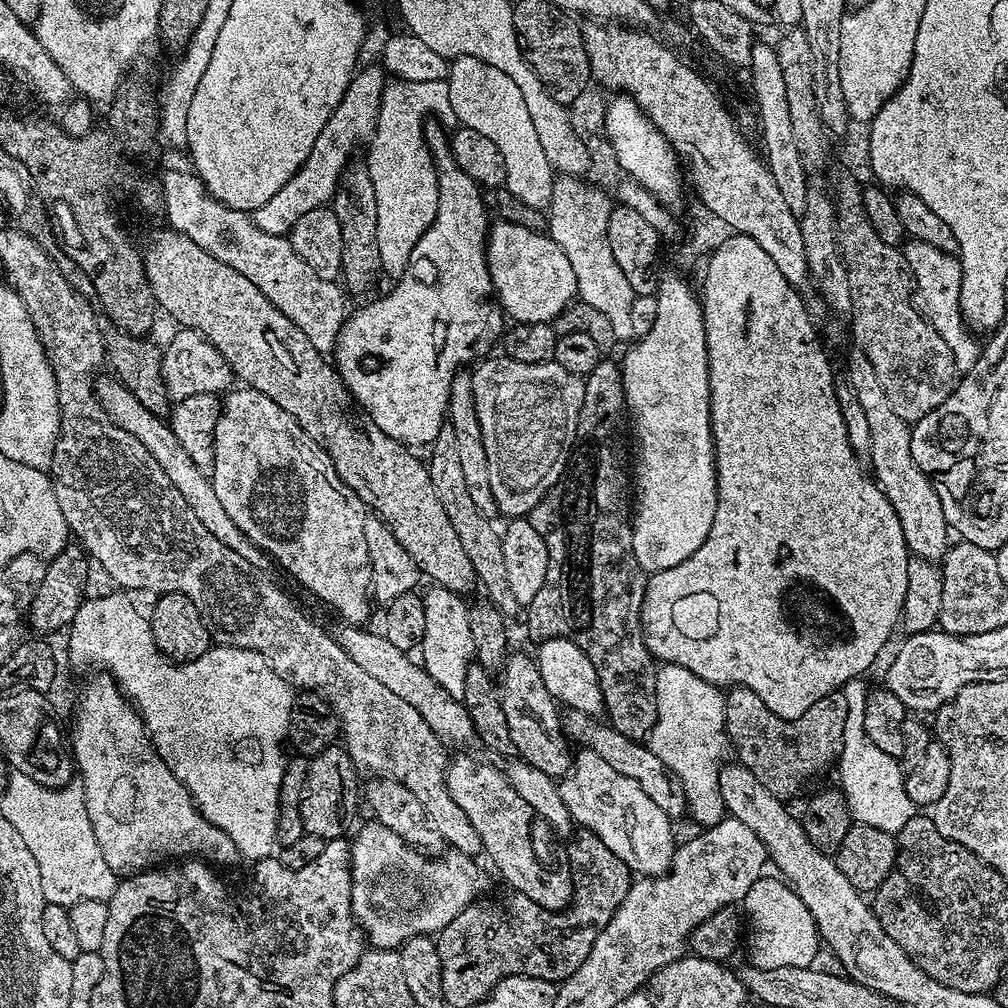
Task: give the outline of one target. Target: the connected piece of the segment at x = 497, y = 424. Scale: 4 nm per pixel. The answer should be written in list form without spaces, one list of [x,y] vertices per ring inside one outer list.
[[[497,354],[482,360],[475,365],[476,372],[473,371],[471,377],[488,468],[499,479],[500,476],[504,479],[506,487],[524,495],[501,495],[498,508],[501,513],[505,512],[505,517],[524,518],[565,471],[582,410],[584,381],[558,366],[555,359],[527,364]]]

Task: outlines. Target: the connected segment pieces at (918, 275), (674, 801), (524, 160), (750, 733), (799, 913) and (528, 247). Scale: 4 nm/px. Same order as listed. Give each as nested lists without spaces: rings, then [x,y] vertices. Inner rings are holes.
[[[909,239],[902,248],[906,258],[906,266],[910,266],[915,295],[918,297],[919,307],[928,324],[938,330],[938,338],[950,346],[950,354],[954,354],[956,371],[968,374],[977,367],[982,356],[982,344],[964,323],[964,315],[960,309],[960,295],[962,294],[962,266],[959,259],[949,252],[934,250],[934,246],[926,246],[926,242]]]
[[[568,708],[562,716],[563,732],[569,741],[577,740],[577,745],[591,748],[594,754],[598,754],[598,758],[606,758],[606,763],[614,766],[614,770],[634,778],[634,782],[638,782],[638,786],[642,786],[642,790],[650,794],[655,804],[662,806],[662,810],[669,818],[677,818],[676,816],[682,814],[684,816],[686,805],[679,777],[663,765],[661,759],[656,758],[641,741],[632,740],[607,723],[599,724],[600,722],[599,719],[587,716],[585,712],[573,708]]]
[[[473,56],[455,57],[447,69],[446,81],[449,86],[450,105],[453,107],[457,121],[463,127],[478,130],[478,134],[490,138],[490,142],[494,142],[494,146],[502,154],[503,187],[508,188],[510,194],[514,194],[514,198],[518,198],[526,206],[547,209],[551,202],[554,169],[546,158],[546,150],[542,150],[542,142],[538,142],[538,130],[534,130],[534,122],[530,118],[526,101],[522,98],[522,90],[518,90],[518,85],[509,76],[502,74],[502,70],[494,70],[494,66]]]
[[[737,687],[731,689],[724,696],[725,726],[734,752],[736,748],[735,759],[743,764],[746,770],[750,770],[750,774],[754,774],[754,778],[758,778],[758,782],[762,782],[762,786],[770,790],[770,794],[785,802],[791,801],[791,796],[798,795],[807,780],[814,779],[819,772],[826,771],[831,764],[833,767],[846,747],[844,735],[850,726],[850,720],[848,720],[848,700],[843,696],[844,694],[840,690],[826,694],[818,698],[818,702],[814,702],[814,706],[806,710],[806,714],[787,720],[778,718],[778,714],[774,714],[774,710],[770,710],[770,706],[766,706],[766,702],[762,702],[762,698],[754,694],[754,690]]]
[[[761,878],[758,882],[754,882],[754,886],[750,886],[742,901],[742,908],[748,911],[748,920],[746,916],[747,959],[759,968],[778,966],[806,968],[815,965],[820,948],[822,952],[822,941],[810,910],[806,910],[806,902],[802,902],[802,898],[798,898],[791,884],[783,879],[768,879]]]
[[[496,220],[488,228],[486,251],[492,291],[501,309],[515,323],[549,323],[577,299],[573,267],[558,242],[543,231]]]

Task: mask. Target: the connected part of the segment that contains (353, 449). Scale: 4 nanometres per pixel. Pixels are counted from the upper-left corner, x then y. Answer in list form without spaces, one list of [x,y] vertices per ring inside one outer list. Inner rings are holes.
[[[163,226],[152,236],[152,248],[144,248],[142,259],[148,285],[152,291],[152,299],[168,316],[173,316],[179,327],[192,328],[200,333],[205,340],[216,348],[216,356],[232,367],[234,375],[240,379],[241,385],[258,390],[266,394],[286,414],[290,414],[326,450],[330,462],[336,467],[340,479],[350,486],[365,505],[373,513],[381,516],[383,523],[393,532],[394,538],[401,544],[403,550],[410,554],[410,558],[417,564],[419,571],[432,579],[433,585],[449,588],[452,592],[467,594],[478,581],[474,566],[470,566],[470,558],[466,558],[466,550],[462,550],[462,541],[454,526],[450,526],[450,518],[442,507],[442,501],[434,491],[434,482],[430,482],[427,467],[419,460],[404,443],[395,435],[378,430],[376,421],[369,420],[359,411],[351,412],[354,401],[348,387],[344,385],[339,372],[331,363],[326,361],[325,353],[314,350],[314,345],[302,330],[272,304],[250,278],[238,274],[234,266],[226,266],[226,262],[218,262],[214,254],[202,250],[198,242],[190,242],[186,234],[176,232],[171,226]]]

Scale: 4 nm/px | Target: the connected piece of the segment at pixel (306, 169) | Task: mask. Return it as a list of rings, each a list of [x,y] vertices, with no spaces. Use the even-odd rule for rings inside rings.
[[[361,67],[353,76],[342,102],[330,114],[326,126],[322,126],[322,134],[312,147],[312,153],[306,158],[306,162],[292,177],[262,206],[258,206],[251,213],[252,221],[258,226],[258,230],[273,232],[275,236],[287,237],[292,231],[294,222],[302,218],[302,214],[310,214],[310,210],[331,205],[332,196],[336,193],[336,187],[340,184],[340,176],[350,163],[352,151],[356,148],[356,139],[359,136],[371,137],[378,122],[379,103],[382,102],[382,94],[386,85],[386,72],[383,67]]]

